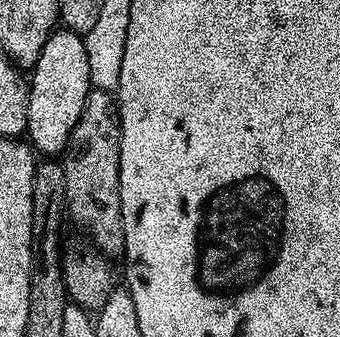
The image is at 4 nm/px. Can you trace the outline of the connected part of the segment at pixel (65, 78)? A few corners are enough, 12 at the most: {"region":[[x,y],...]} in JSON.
{"region":[[54,30],[28,84],[26,136],[63,153],[92,89],[77,32]]}

